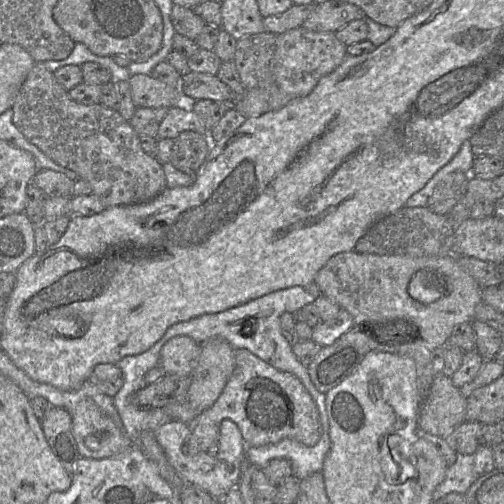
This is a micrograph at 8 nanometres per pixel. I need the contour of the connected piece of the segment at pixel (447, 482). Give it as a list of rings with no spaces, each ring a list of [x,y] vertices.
[[[457,453],[455,463],[448,467],[444,480],[436,487],[433,501],[452,492],[464,495],[477,478],[474,472],[474,455]]]

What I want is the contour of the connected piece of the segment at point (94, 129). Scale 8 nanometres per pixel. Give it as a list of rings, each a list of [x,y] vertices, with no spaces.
[[[36,62],[23,83],[12,107],[13,123],[24,137],[59,165],[74,171],[85,179],[100,201],[108,207],[140,204],[152,200],[166,187],[162,165],[145,153],[139,135],[121,114],[102,104],[84,105],[69,96],[68,91],[56,80],[54,73]]]

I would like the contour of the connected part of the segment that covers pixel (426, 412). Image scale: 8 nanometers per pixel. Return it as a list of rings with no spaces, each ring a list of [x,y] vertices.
[[[443,374],[436,375],[420,408],[420,433],[447,436],[465,422],[466,407],[466,398],[453,385],[451,378]]]

